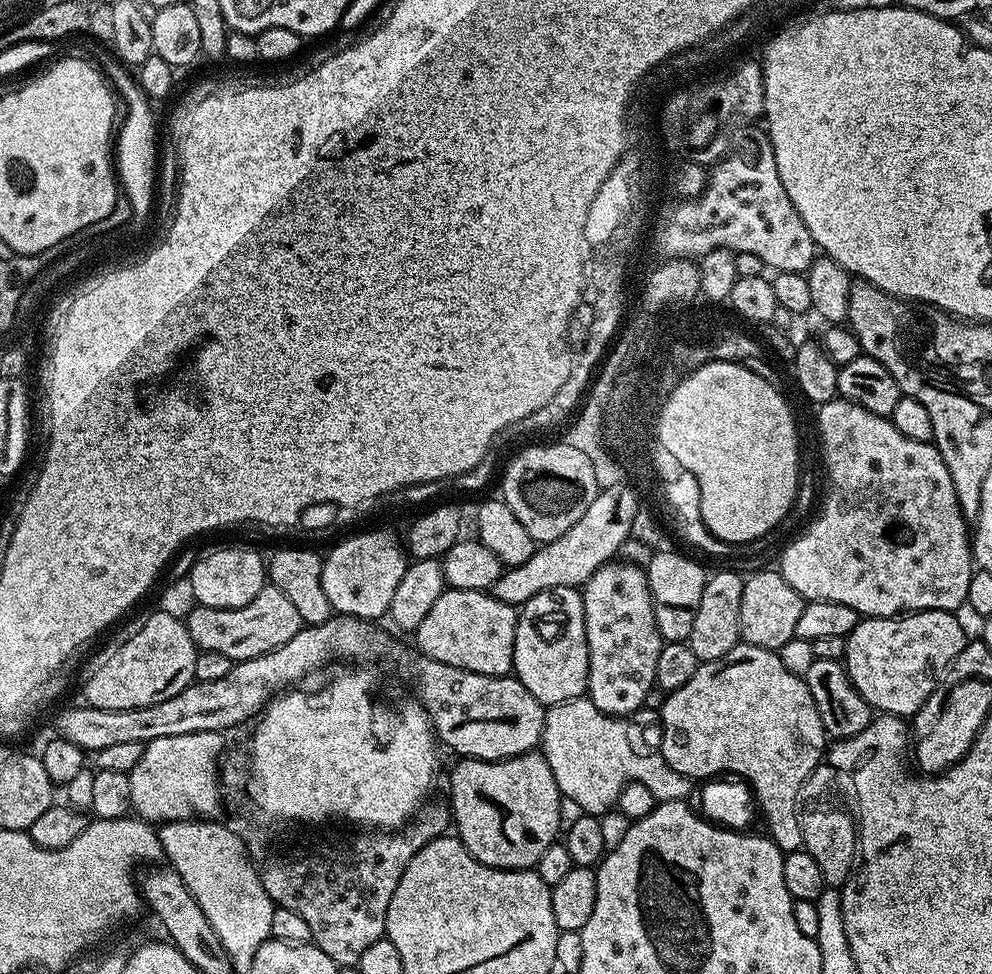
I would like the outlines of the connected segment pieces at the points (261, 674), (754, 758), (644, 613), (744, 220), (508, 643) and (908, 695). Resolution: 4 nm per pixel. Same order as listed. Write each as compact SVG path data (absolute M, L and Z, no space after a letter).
M307 625L290 641L265 655L237 661L225 677L215 682L193 681L200 688L200 728L196 730L198 733L226 732L246 718L255 717L280 691L297 685L294 683L320 665L333 662L336 662L336 640L328 640L328 634L320 632L318 625Z
M741 642L730 650L730 654L717 660L703 661L685 685L669 691L664 698L664 705L660 708L660 724L664 733L660 736L658 751L667 764L678 770L678 774L689 778L716 778L721 774L731 774L747 782L759 815L761 812L768 823L767 835L785 854L801 851L804 839L796 803L801 803L812 773L821 767L820 760L822 764L826 756L826 733L822 718L818 718L818 706L814 706L814 698L810 698L807 679L790 674L790 670L782 666L779 651Z
M609 562L604 565L590 579L585 582L582 587L582 595L584 597L584 621L586 622L586 638L588 639L588 690L587 699L594 702L594 706L598 706L598 710L602 710L608 716L617 716L619 718L631 717L631 712L636 712L644 704L644 699L654 691L656 683L655 666L658 663L658 656L662 647L662 637L658 626L656 625L656 611L652 605L652 595L650 594L650 586L648 585L648 574L641 567L627 562Z
M767 131L754 133L752 140L741 146L740 156L728 154L717 160L711 165L703 193L679 202L656 236L656 248L665 260L690 260L710 254L710 250L728 248L757 255L773 273L801 274L816 261L816 243L778 178L778 162L774 162Z
M448 588L434 602L434 607L426 618L422 618L422 626L418 626L414 639L419 655L429 656L431 660L442 662L446 666L458 666L462 670L470 670L474 674L487 676L506 676L513 671L512 659L514 658L514 634L516 633L517 609L506 602L499 601L492 596L491 591L485 590L458 590Z
M912 610L907 614L897 615L895 618L864 618L861 619L860 623L854 626L854 630L846 637L842 663L848 670L848 677L852 679L852 685L856 687L860 697L868 703L869 708L880 714L898 716L901 718L911 718L916 715L917 710L926 702L926 698L930 698L930 694L937 691L938 684L936 684L936 675L938 675L943 668L944 671L951 669L953 658L964 648L966 635L964 636L964 628L960 625L958 617L959 615L943 612L942 610L930 610L929 612Z

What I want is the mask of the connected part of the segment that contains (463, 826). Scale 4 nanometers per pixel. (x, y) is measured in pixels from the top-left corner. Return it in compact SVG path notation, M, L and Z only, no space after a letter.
M533 750L509 760L464 758L459 763L452 772L452 800L450 799L450 816L454 821L455 835L459 836L466 850L470 850L472 857L480 864L509 870L535 869L538 858L546 854L551 844L557 843L562 832L562 797L558 782L554 782L550 762L546 762L546 758L539 751Z

